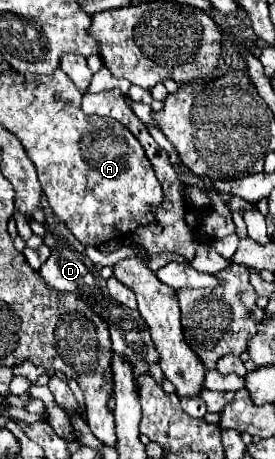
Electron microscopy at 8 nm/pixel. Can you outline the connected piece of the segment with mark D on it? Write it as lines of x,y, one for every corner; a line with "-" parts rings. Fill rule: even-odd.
43,198
43,210
45,210
45,216
47,216
47,228
51,230
51,234
45,236
45,244
51,248
51,258
39,270
41,280
47,282
49,288
55,288
59,292
71,292
71,294
75,294
91,310
95,310
95,314
101,316
103,322
107,322
107,326
109,326
109,334
111,334
111,342
113,342
113,352
123,354
133,364
135,378
139,374
145,374
147,372
147,364
149,362
159,362
159,356
157,356
157,352
153,348
153,342
151,342
147,324
143,322
139,310
131,310
127,306
119,306
119,302
115,302
109,296
105,278
99,276
99,272
93,266
93,262
85,256
85,246
81,246
73,238
73,234
65,228
65,224
55,218
55,214
47,206
47,200
45,198

